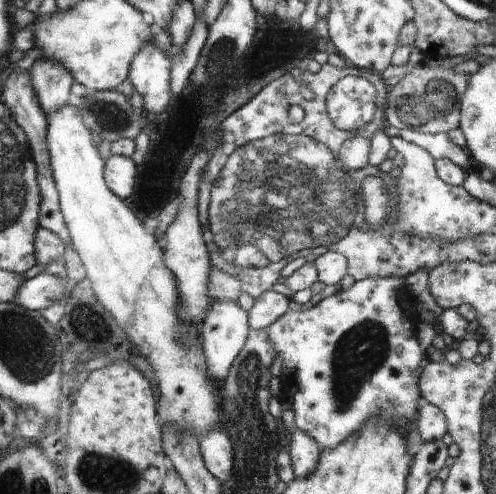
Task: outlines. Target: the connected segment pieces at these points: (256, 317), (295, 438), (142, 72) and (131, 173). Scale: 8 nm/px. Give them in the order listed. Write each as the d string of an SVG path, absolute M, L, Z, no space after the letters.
M266 290L258 300L247 316L250 318L252 330L266 329L273 324L280 316L288 311L290 299L274 290Z
M296 428L291 434L288 434L285 447L294 466L295 478L306 478L308 474L312 476L322 456L319 445L306 432Z
M154 39L140 51L130 68L130 82L142 96L149 115L162 116L172 102L172 57L155 46Z
M110 155L107 158L106 182L108 189L121 200L134 192L136 166L131 158Z

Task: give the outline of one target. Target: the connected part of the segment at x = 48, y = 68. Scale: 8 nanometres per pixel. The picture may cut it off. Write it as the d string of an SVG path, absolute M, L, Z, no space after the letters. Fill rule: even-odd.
M41 58L32 64L29 72L44 115L54 114L71 102L70 91L74 78L62 64L50 58Z

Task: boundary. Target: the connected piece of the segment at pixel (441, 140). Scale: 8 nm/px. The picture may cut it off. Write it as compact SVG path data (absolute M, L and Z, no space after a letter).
M402 130L400 137L407 142L416 144L419 148L426 150L436 161L447 159L454 162L459 168L468 168L470 156L465 148L457 146L450 140L446 133L422 133L418 130Z

